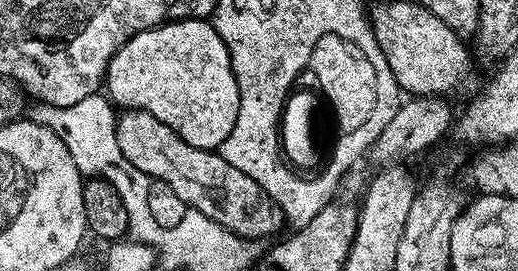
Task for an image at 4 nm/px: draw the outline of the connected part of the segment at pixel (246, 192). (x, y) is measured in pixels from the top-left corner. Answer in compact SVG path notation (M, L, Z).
M123 110L114 124L114 136L116 145L120 145L120 153L124 153L126 160L136 169L140 169L147 180L159 179L164 181L164 185L172 185L172 193L176 193L176 197L180 197L187 208L204 213L204 217L216 221L238 238L255 241L254 239L276 232L282 226L282 217L275 204L266 191L260 189L246 173L240 173L240 169L229 164L217 150L205 151L188 145L188 141L181 139L172 129L168 129L168 125L164 125L147 111Z

